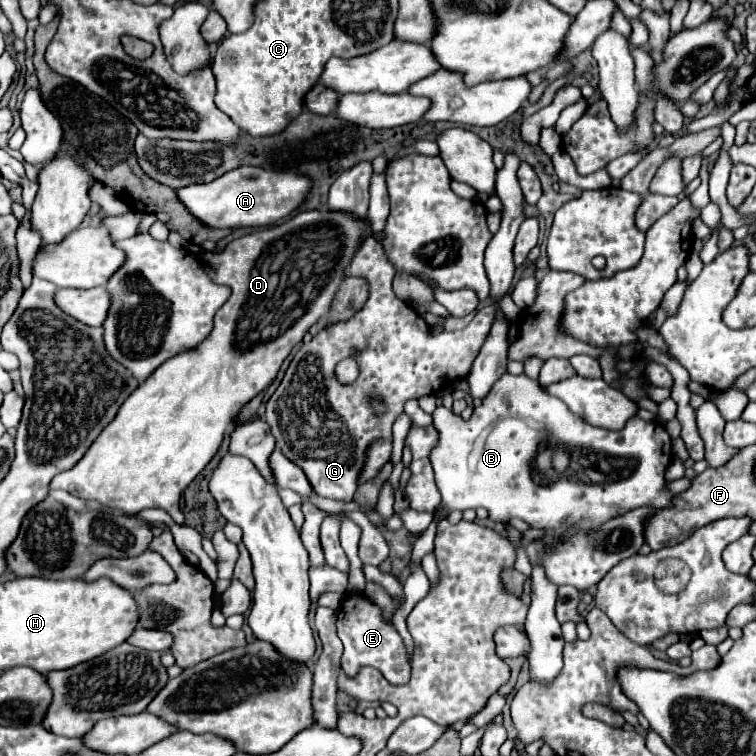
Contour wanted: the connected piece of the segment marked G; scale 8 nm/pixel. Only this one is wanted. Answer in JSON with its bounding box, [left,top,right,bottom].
[266,295,494,501]

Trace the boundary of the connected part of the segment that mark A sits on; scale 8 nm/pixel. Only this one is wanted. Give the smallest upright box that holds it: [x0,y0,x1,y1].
[176,167,310,229]

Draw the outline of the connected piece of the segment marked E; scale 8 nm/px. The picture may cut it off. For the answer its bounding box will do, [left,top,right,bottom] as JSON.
[338,593,410,685]

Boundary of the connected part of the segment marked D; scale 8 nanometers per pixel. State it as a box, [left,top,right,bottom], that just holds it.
[49,209,372,525]

